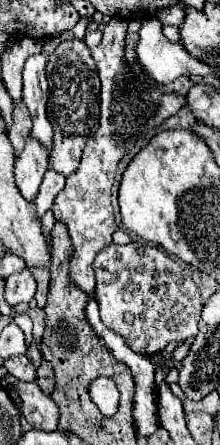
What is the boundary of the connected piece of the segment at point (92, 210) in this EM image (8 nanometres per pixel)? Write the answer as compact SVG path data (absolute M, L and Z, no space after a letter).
M112 17L112 21L102 31L102 41L92 49L92 59L98 65L102 93L100 93L100 127L86 141L82 149L80 165L74 173L66 177L66 185L56 197L52 205L54 219L64 223L72 241L72 257L70 257L70 277L88 297L94 293L94 269L92 261L96 253L112 243L112 233L118 229L114 223L114 213L110 205L110 189L114 183L114 175L118 169L118 161L132 149L138 137L146 135L150 129L160 127L162 121L176 115L176 111L184 105L184 97L162 93L158 87L142 83L132 77L122 63L122 45L126 33L126 21L120 17Z

